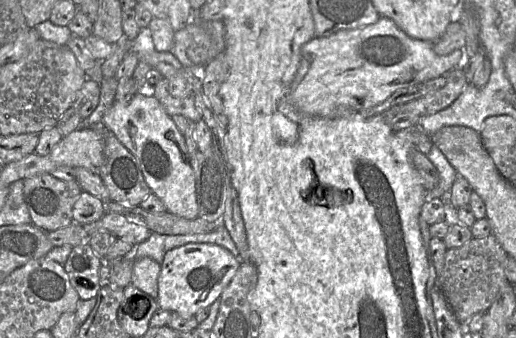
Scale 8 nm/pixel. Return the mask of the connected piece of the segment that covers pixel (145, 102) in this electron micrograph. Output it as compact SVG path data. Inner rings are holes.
M140 89L129 99L114 101L105 112L102 125L135 156L151 193L164 203L167 212L188 220L198 218L195 175L185 139L149 89Z

